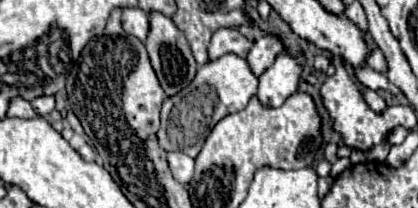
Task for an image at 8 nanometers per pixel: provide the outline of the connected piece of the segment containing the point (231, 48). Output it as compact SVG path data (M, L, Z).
M219 28L211 38L209 58L215 60L227 52L233 52L233 54L245 58L249 54L251 46L253 46L253 42L245 34L241 34L237 28Z

